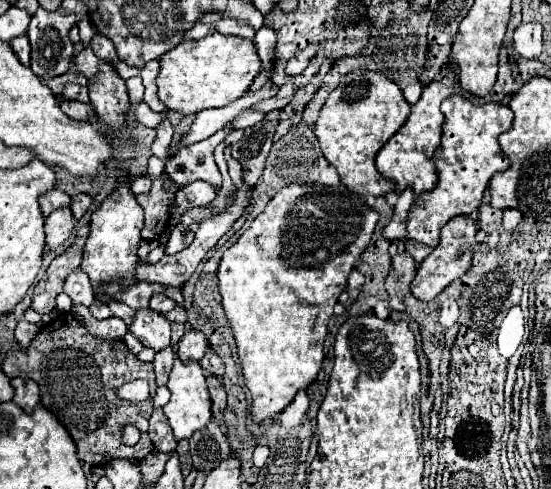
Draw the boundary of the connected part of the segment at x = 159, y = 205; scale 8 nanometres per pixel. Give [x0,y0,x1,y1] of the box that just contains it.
[136,176,172,240]

